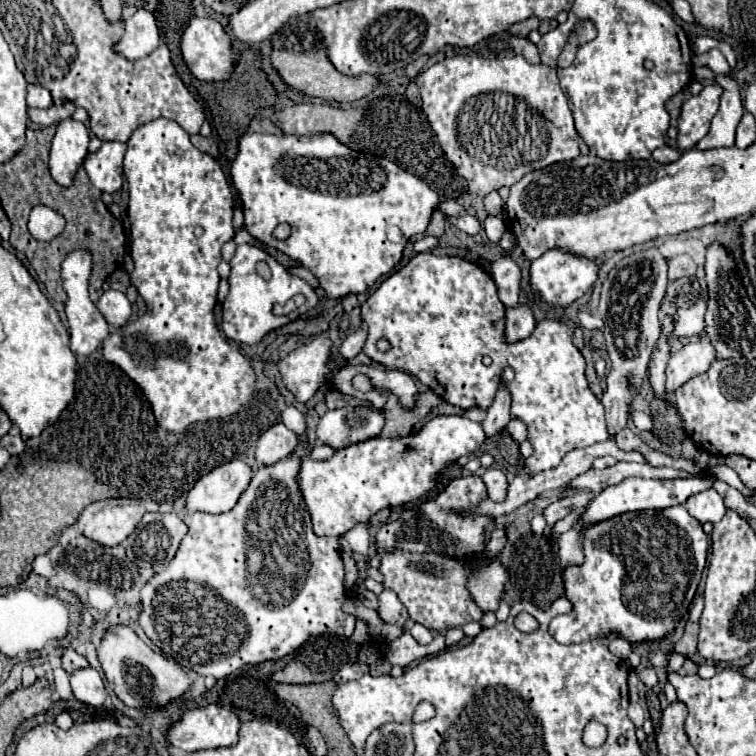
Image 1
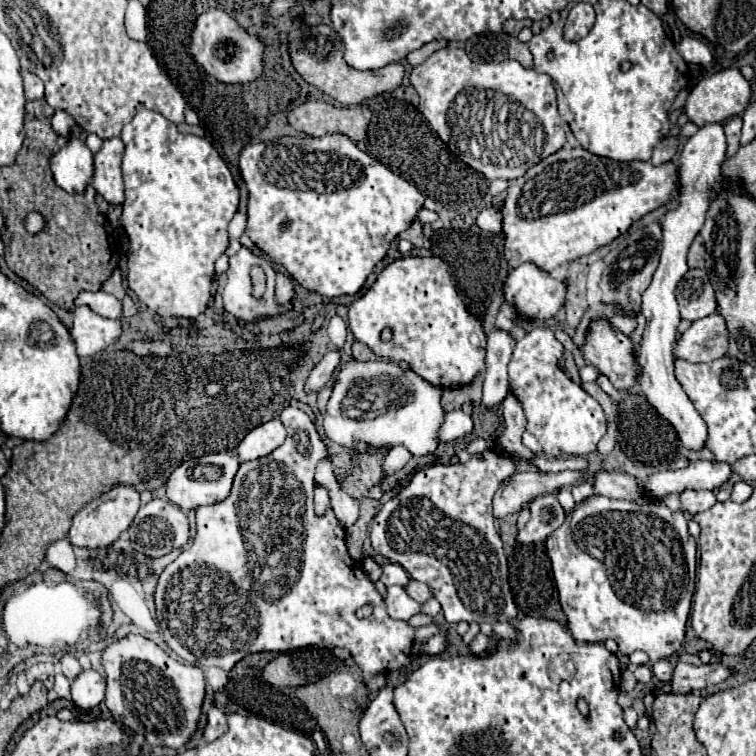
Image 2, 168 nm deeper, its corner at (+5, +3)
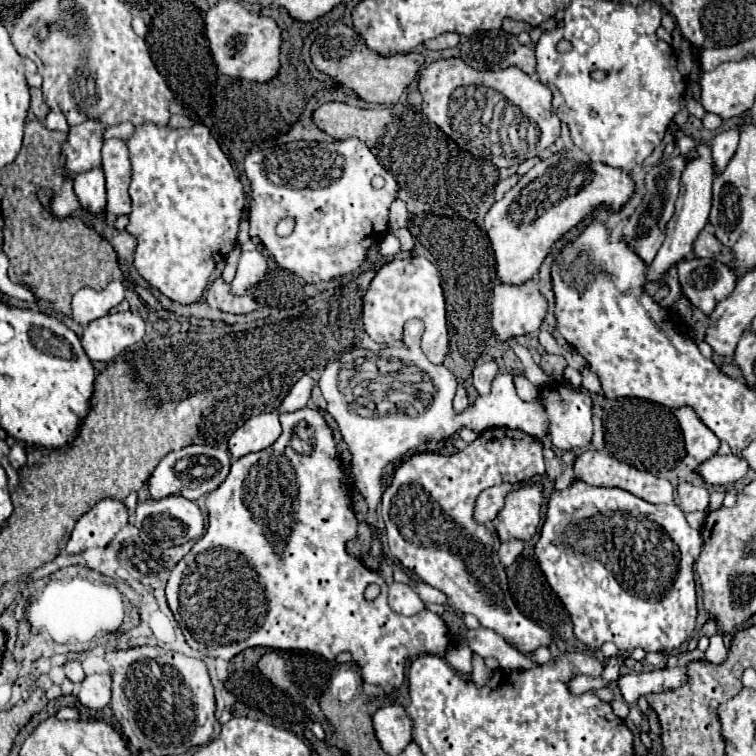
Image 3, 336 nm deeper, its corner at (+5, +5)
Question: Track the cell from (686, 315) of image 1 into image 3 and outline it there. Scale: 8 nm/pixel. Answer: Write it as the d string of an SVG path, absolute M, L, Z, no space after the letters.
M696 257L678 265L678 279L688 301L706 315L736 287L728 265Z

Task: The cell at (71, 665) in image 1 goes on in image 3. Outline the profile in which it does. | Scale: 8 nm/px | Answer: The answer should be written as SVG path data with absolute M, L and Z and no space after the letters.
M70 659L70 661L66 661L66 665L64 665L64 671L66 671L66 677L72 681L72 683L80 683L82 679L84 679L84 671L82 671L82 665L80 665L80 661L76 661L76 659Z

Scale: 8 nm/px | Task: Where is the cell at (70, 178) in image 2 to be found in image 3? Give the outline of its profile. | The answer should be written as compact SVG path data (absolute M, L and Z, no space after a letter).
M102 167L82 171L74 177L74 191L82 207L90 213L98 213L106 207L106 189Z

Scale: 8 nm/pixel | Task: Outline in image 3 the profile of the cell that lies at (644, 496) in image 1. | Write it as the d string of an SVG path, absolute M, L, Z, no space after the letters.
M714 455L710 459L706 459L704 463L700 463L694 469L708 485L714 487L726 487L732 485L736 481L740 481L746 471L748 471L748 463L742 457L736 455Z

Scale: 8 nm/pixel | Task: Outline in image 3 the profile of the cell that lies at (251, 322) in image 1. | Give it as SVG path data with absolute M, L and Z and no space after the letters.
M260 251L242 253L238 259L236 277L230 283L232 295L236 295L236 297L246 295L250 289L254 289L256 285L260 285L266 279L266 273L268 273L266 257Z

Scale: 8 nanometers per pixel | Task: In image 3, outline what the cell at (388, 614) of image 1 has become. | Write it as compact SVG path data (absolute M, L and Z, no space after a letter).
M404 583L390 585L388 605L394 613L400 613L400 615L416 615L418 611L424 609L424 603L420 601L420 597Z

